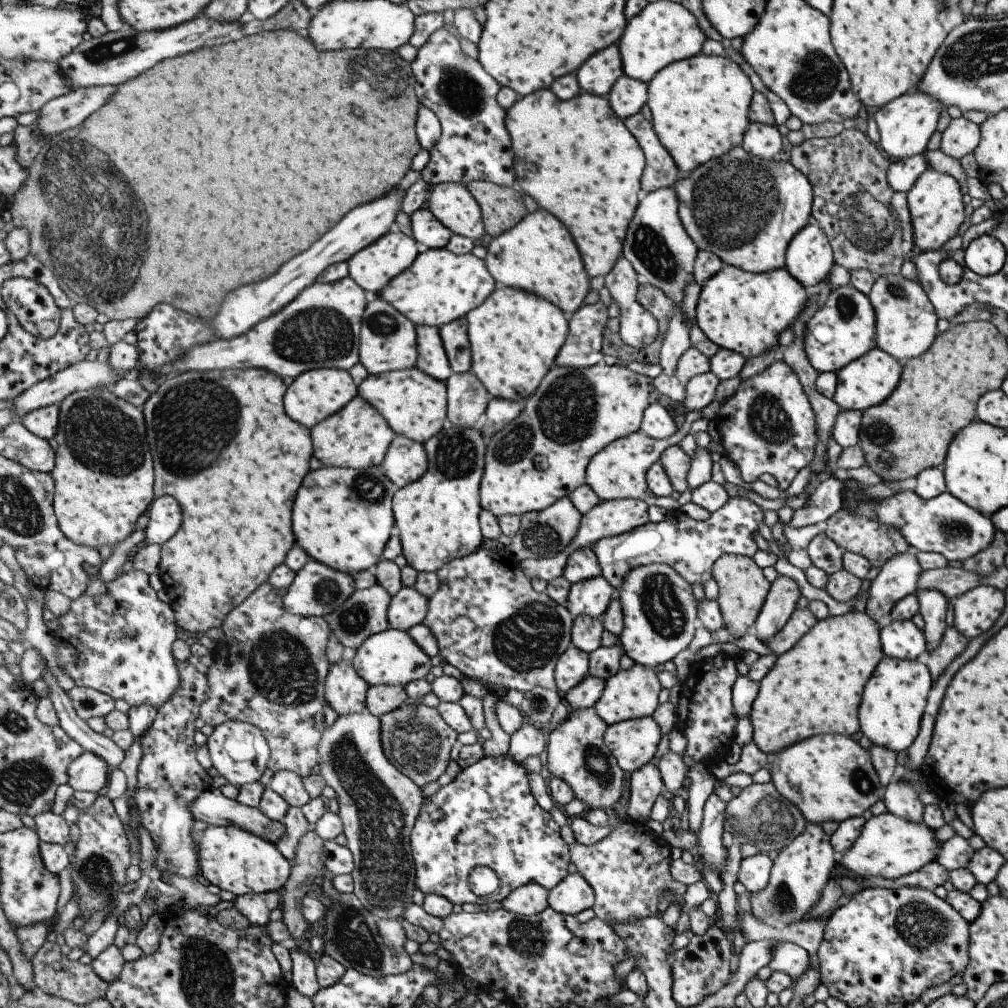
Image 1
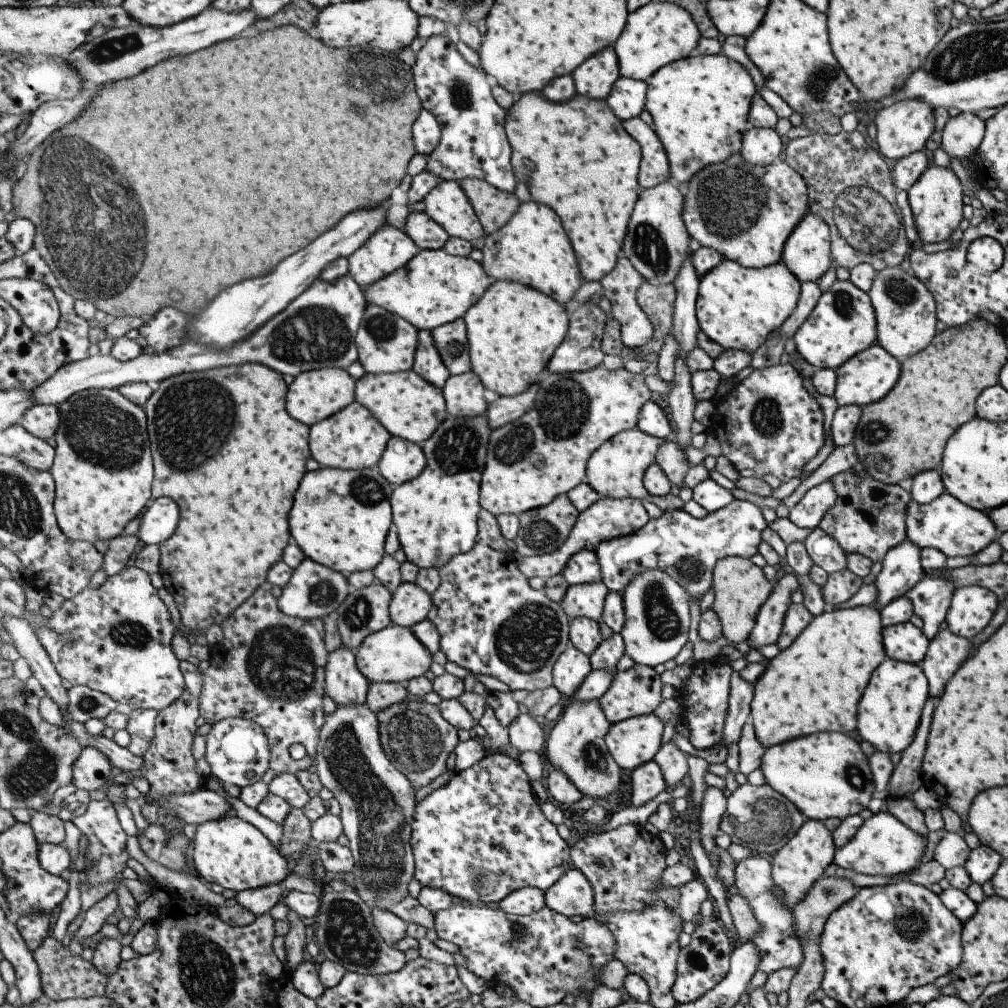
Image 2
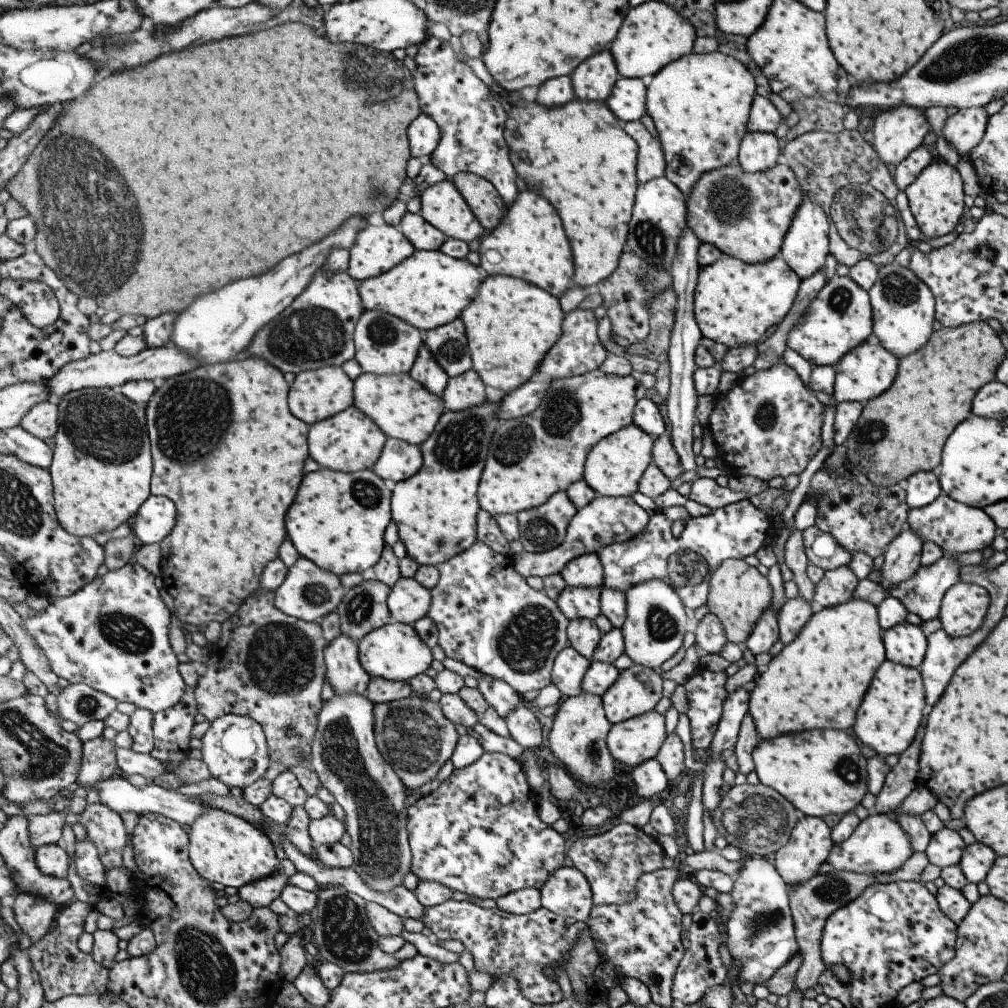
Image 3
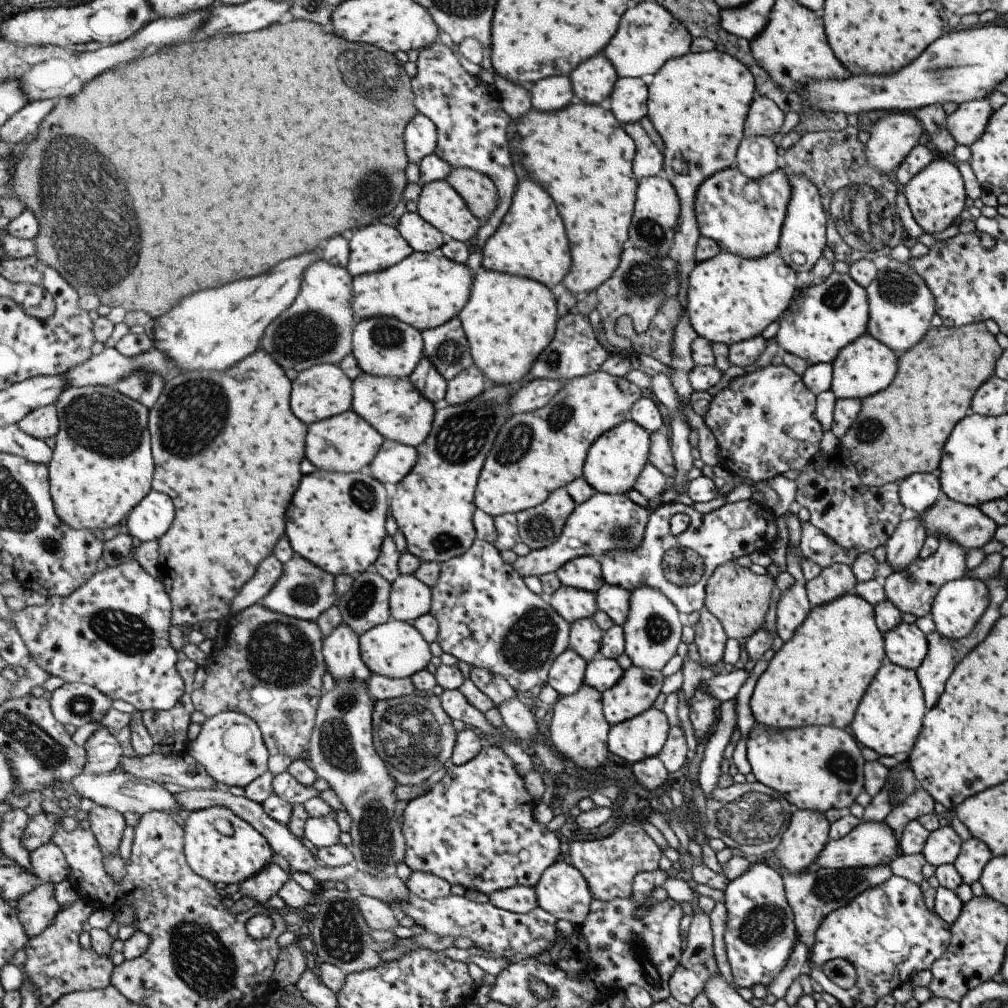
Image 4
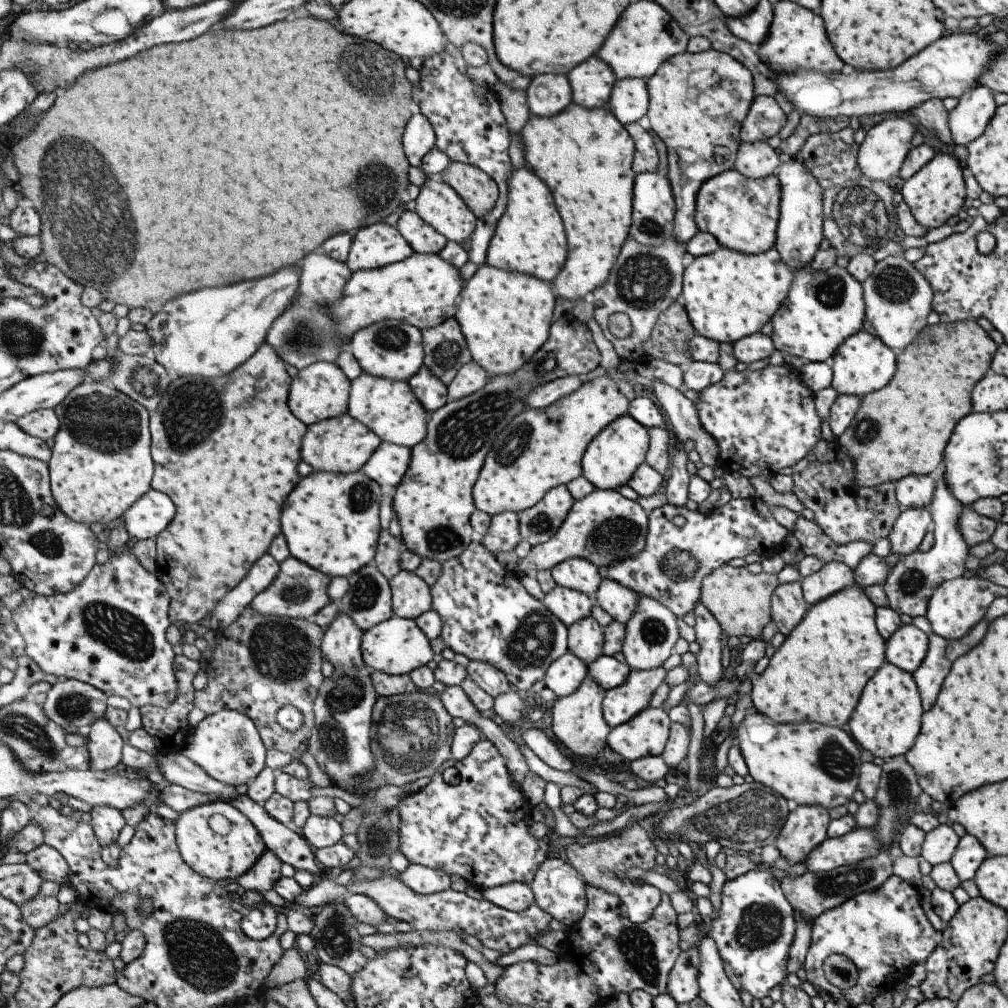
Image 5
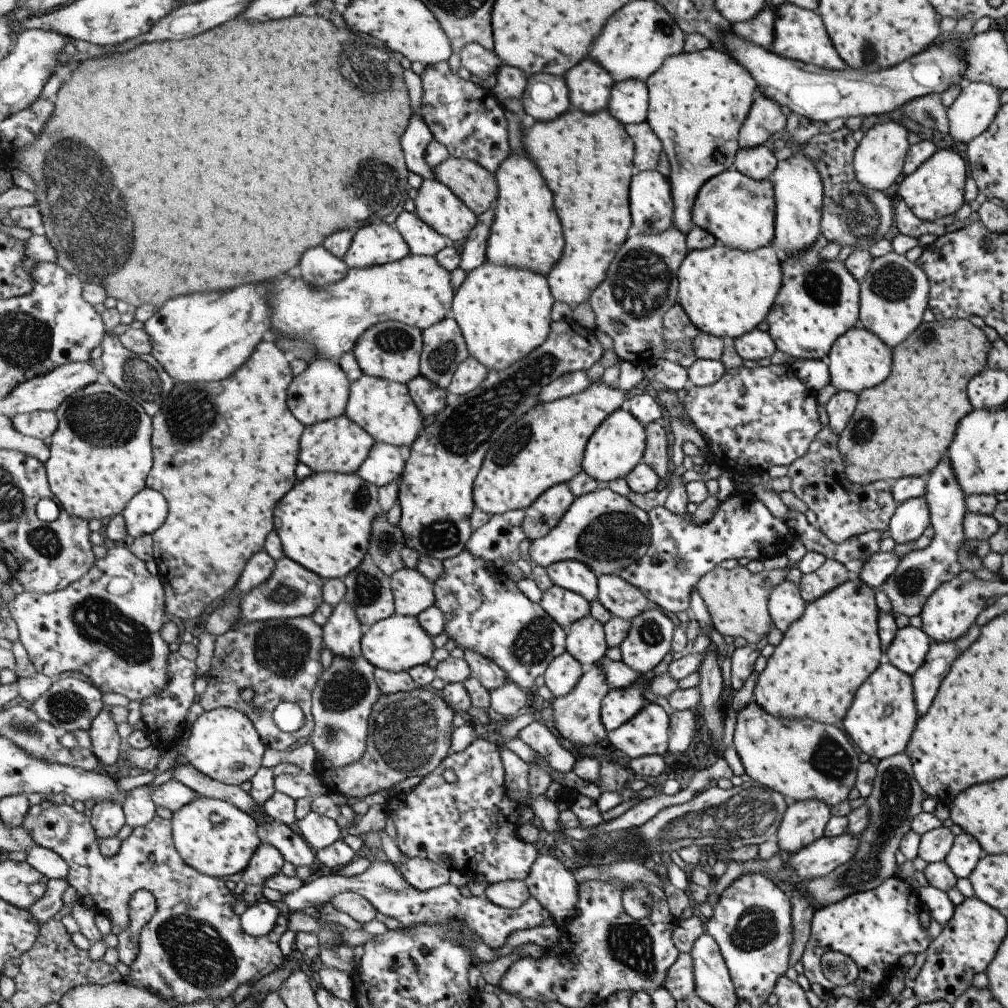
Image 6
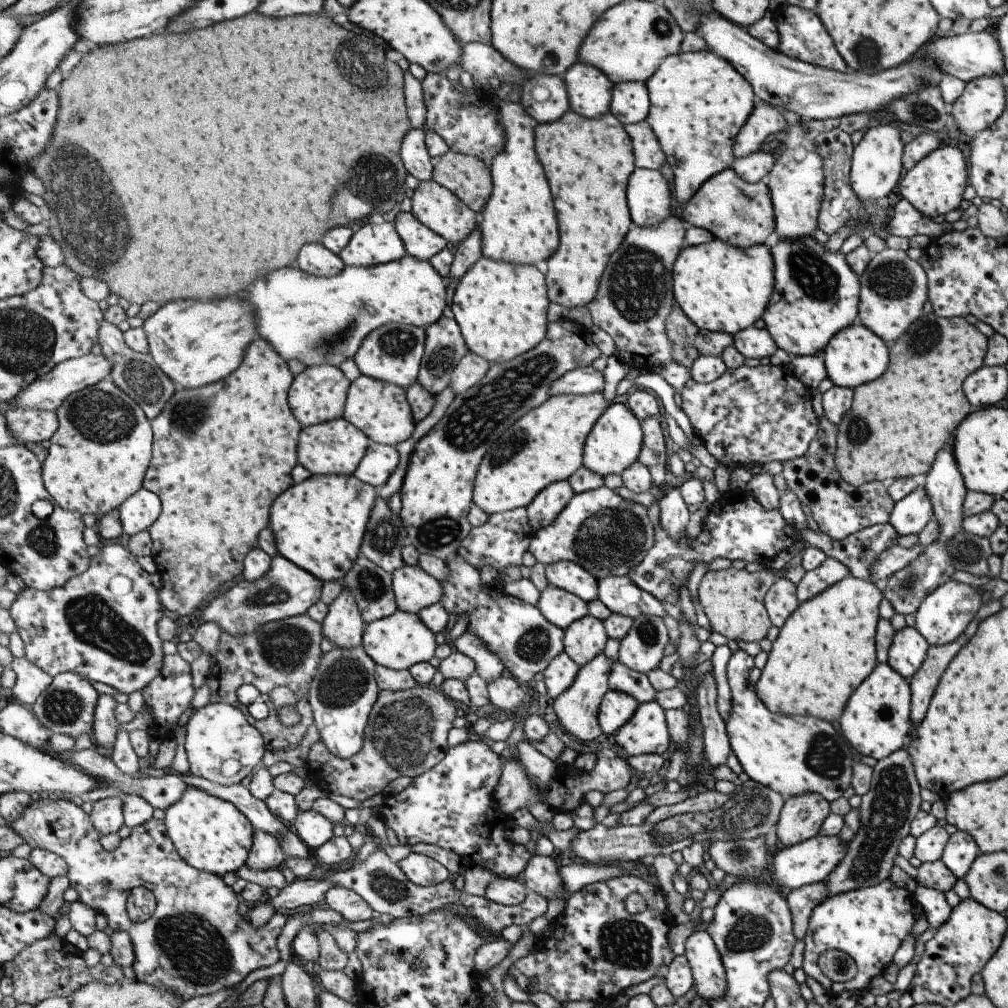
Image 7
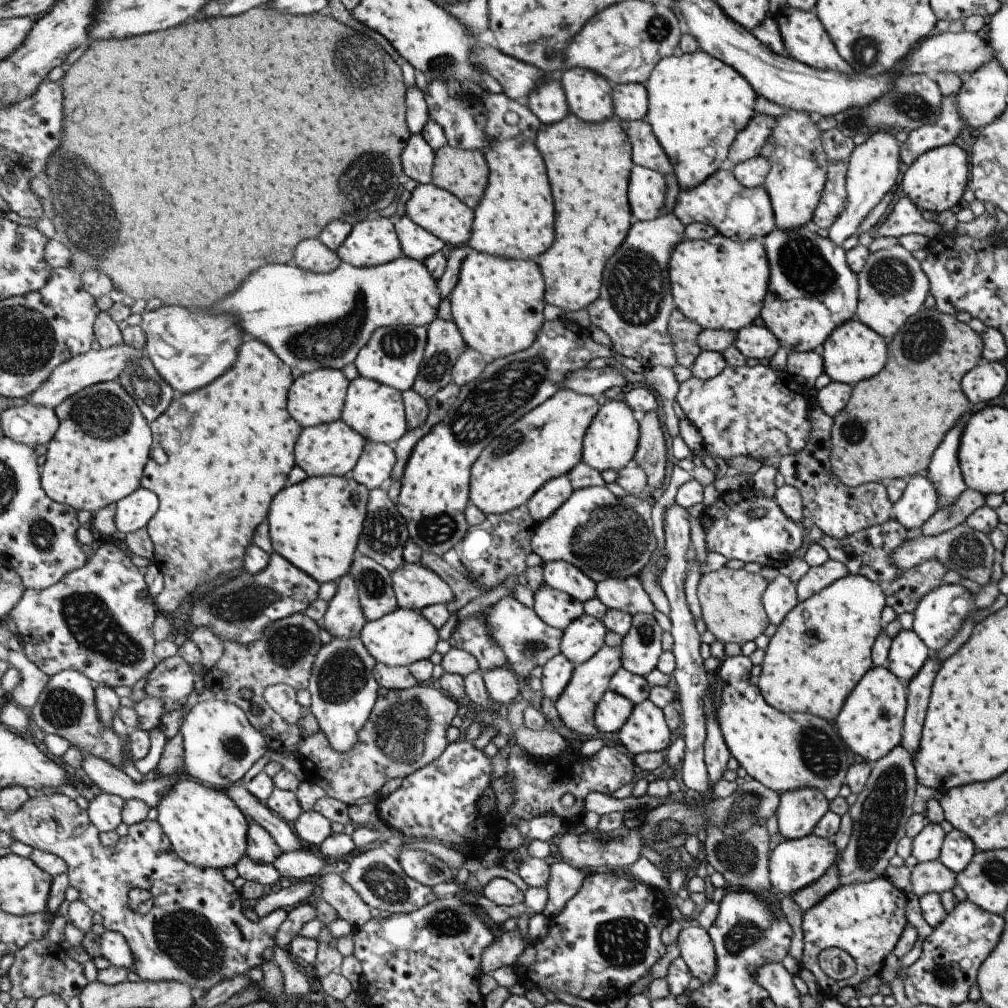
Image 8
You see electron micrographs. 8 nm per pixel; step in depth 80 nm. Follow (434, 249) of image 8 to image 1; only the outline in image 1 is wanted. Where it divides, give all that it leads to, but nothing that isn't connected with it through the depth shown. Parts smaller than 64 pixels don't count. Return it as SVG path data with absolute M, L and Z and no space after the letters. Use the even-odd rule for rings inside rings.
M420 208L410 216L413 237L425 249L445 248L451 237L452 230L443 224L429 208Z

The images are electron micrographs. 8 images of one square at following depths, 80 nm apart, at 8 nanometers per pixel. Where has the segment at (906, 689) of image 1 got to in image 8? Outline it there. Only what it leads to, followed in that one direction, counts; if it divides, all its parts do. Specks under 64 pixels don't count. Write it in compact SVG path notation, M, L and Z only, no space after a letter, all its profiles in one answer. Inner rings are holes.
M872 667L853 686L835 718L836 731L846 749L871 764L881 759L901 741L906 708L906 686L886 667Z

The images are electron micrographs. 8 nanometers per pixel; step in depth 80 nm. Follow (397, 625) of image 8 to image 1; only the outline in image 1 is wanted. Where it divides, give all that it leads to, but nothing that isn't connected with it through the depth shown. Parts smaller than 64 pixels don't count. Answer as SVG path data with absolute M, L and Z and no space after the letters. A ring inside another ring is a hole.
M387 629L382 633L369 637L353 658L352 665L356 668L361 678L375 685L401 685L407 686L410 682L423 679L431 672L431 657L415 642L408 631Z

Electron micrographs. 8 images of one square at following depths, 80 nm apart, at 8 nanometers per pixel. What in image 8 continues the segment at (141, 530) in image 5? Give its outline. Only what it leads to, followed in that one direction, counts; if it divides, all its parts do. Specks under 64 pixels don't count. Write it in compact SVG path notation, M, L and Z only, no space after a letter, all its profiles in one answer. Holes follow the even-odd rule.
M140 487L117 503L115 524L123 536L147 528L159 510L160 499L155 492Z

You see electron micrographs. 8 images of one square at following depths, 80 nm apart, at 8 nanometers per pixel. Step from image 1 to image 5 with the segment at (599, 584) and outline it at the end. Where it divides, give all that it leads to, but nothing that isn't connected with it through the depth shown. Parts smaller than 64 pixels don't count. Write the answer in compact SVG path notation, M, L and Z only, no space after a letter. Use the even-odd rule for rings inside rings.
M561 585L545 595L543 601L568 627L581 619L591 617L596 604L593 596Z

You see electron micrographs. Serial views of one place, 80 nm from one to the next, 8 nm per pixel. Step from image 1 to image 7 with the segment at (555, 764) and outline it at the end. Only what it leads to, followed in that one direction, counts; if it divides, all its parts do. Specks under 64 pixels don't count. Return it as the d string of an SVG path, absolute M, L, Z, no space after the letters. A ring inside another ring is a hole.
M599 654L589 665L580 668L576 682L561 697L552 701L554 712L558 721L565 728L567 733L577 737L583 742L596 741L605 732L600 724L600 707L604 702L605 694L610 690L610 676L613 666L616 664L613 658L607 658L605 654Z

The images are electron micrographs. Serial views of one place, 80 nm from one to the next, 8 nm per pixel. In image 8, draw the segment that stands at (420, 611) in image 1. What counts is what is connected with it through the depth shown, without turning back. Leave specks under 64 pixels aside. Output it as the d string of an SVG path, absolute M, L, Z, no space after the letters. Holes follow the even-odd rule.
M405 562L392 574L400 608L423 611L455 600L451 586L437 572L423 564Z

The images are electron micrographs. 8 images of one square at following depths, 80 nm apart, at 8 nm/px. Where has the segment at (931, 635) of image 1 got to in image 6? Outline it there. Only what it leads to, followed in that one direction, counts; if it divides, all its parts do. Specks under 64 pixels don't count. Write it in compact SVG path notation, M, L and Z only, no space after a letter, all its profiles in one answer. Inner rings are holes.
M941 457L941 463L929 473L926 481L925 502L928 506L930 527L933 536L929 544L922 549L912 550L903 555L895 570L882 584L882 591L887 595L892 614L917 616L927 597L942 583L955 578L961 571L957 558L958 546L964 541L962 520L966 513L965 496L953 476L949 459Z

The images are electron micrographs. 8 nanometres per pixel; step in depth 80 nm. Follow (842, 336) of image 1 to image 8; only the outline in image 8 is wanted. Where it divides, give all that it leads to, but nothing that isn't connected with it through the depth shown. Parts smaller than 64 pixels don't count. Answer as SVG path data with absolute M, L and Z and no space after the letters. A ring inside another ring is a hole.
M810 224L795 230L773 228L761 238L769 250L769 298L765 298L763 325L787 352L814 351L829 332L854 318L857 278L847 267L844 250L819 236Z

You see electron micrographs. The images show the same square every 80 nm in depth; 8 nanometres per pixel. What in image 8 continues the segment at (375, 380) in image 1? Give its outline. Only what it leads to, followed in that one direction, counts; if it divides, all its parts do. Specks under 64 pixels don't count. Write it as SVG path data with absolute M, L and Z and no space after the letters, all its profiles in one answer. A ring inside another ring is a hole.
M360 376L352 380L349 386L342 420L365 440L375 443L397 442L409 431L404 394L391 386Z

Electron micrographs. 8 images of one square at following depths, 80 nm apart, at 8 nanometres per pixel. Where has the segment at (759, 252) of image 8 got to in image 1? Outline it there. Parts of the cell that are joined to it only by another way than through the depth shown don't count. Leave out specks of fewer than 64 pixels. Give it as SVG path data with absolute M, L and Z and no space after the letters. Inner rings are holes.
M725 265L702 286L695 322L719 349L739 353L744 359L760 356L778 345L781 331L790 329L796 316L806 306L808 290L785 268L764 273L750 273Z

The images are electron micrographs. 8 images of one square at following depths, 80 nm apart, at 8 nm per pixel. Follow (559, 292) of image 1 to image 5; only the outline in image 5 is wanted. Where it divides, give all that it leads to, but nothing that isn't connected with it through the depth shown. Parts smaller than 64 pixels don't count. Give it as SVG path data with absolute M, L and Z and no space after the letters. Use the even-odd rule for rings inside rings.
M527 166L514 170L509 179L509 186L508 207L497 225L495 236L492 236L486 264L498 269L533 275L553 284L568 261L569 247L564 219L551 190L549 190L550 186Z

